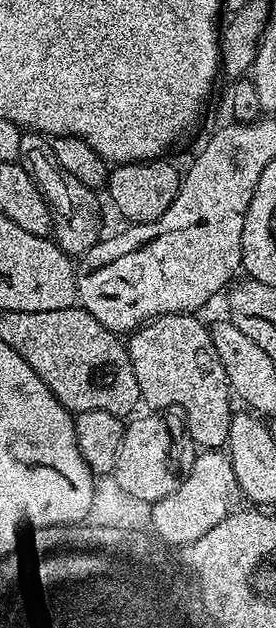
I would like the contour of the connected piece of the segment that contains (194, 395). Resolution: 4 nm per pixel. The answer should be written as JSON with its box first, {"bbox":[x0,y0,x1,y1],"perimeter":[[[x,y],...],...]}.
{"bbox":[127,314,235,449],"perimeter":[[[166,314],[163,317],[155,318],[151,322],[147,322],[146,325],[139,327],[134,331],[127,340],[127,347],[130,352],[130,360],[134,364],[134,372],[137,375],[137,382],[139,393],[142,401],[146,402],[153,408],[154,411],[161,412],[159,410],[163,408],[169,408],[171,406],[180,406],[185,414],[187,420],[187,428],[190,436],[200,445],[202,449],[222,449],[227,442],[229,428],[231,427],[232,416],[235,413],[234,407],[231,407],[230,402],[233,402],[233,391],[228,384],[228,376],[225,374],[225,366],[221,363],[221,356],[217,353],[217,348],[213,343],[210,327],[207,324],[203,324],[195,314]]]}

